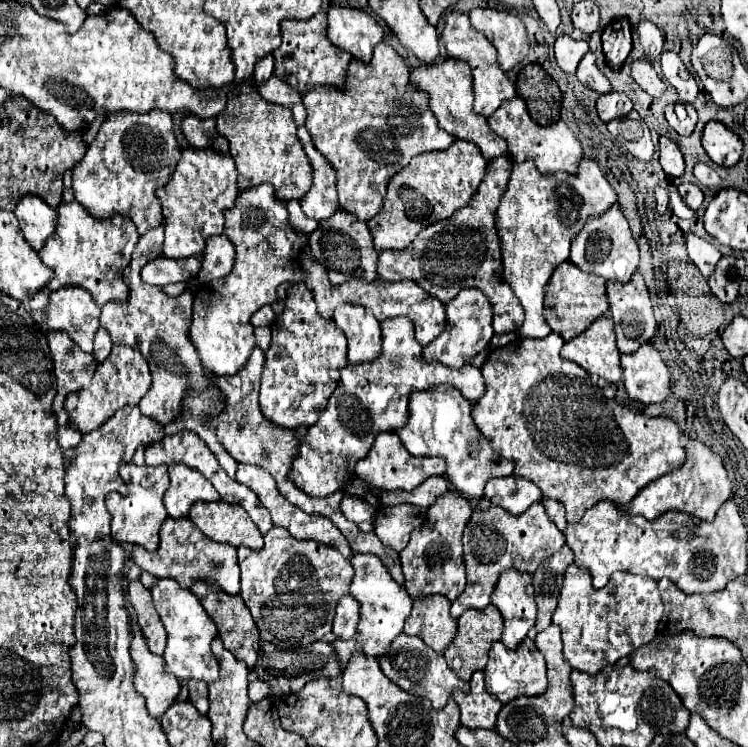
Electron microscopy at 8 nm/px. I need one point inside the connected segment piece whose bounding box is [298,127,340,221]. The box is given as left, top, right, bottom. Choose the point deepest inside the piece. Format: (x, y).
(321, 202)

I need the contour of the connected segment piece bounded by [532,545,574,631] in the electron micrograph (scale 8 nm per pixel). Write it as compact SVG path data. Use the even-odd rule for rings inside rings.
M564 545L558 553L552 555L552 559L544 561L540 569L532 575L532 585L536 591L536 607L538 607L538 619L536 619L536 629L544 631L552 621L552 613L558 603L558 595L562 589L562 579L564 571L568 565L572 565L574 557L572 551Z

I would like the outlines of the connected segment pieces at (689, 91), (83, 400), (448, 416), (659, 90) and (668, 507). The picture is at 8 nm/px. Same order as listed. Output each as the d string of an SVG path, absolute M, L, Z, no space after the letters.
M662 51L660 55L660 67L668 83L678 91L682 103L694 103L698 95L698 85L696 79L690 75L682 59L674 51Z
M114 345L110 355L106 357L104 363L98 365L90 385L86 389L68 393L66 401L64 401L64 409L70 417L70 421L82 431L82 433L90 433L96 427L100 427L104 421L108 421L118 409L122 407L136 407L140 403L140 399L148 393L152 385L152 377L148 371L148 363L144 361L144 357L126 345Z
M438 385L428 391L416 391L410 397L410 421L396 435L412 455L436 455L446 459L446 477L464 497L482 497L488 479L514 473L514 461L500 457L490 441L480 435L472 421L472 403L450 385Z
M646 59L632 61L632 79L652 97L660 97L666 91L664 81L658 77L654 67Z
M690 439L686 443L686 463L680 469L666 473L664 477L646 485L626 505L626 511L630 515L642 515L648 521L654 521L656 517L660 517L666 511L682 511L682 513L688 513L702 521L712 521L712 517L716 515L720 505L730 499L730 493L732 493L732 483L728 479L728 473L722 465L720 455L710 451L704 443Z

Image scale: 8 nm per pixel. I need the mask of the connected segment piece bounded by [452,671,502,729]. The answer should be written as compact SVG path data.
M476 671L470 679L470 693L454 693L460 707L460 723L468 729L494 729L502 703L484 687L484 671Z

